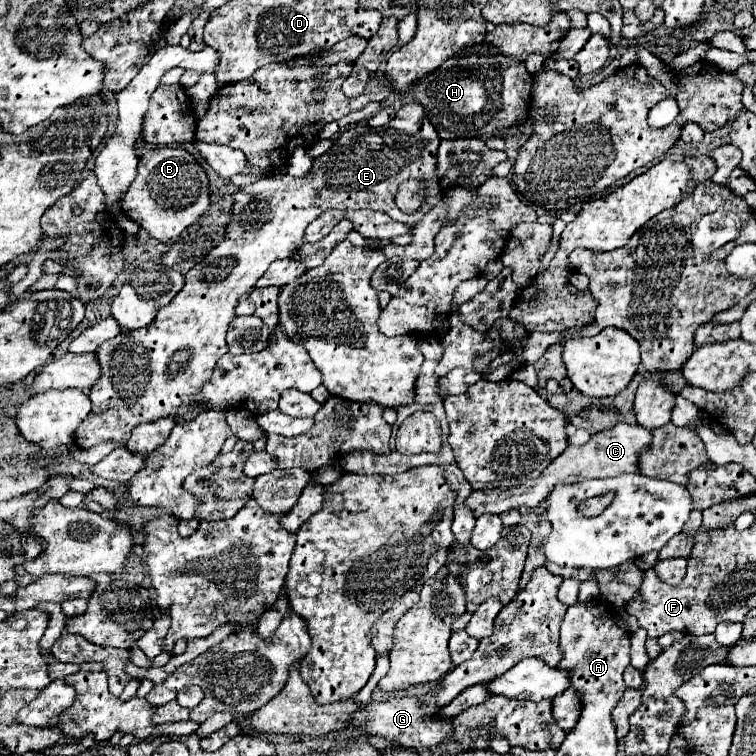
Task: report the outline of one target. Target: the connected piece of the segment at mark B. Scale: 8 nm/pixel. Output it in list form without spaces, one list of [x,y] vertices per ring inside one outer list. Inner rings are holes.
[[[158,147],[140,157],[138,175],[122,201],[122,211],[150,237],[168,241],[178,237],[186,227],[198,223],[208,205],[208,177],[202,165],[180,147]]]

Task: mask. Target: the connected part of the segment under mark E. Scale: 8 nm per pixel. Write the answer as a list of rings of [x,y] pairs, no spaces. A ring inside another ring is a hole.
[[[414,101],[414,103],[400,107],[394,113],[394,117],[382,127],[374,129],[368,125],[358,125],[342,133],[330,151],[314,159],[316,163],[314,163],[314,169],[308,173],[308,177],[276,175],[276,177],[266,177],[246,187],[240,187],[234,193],[232,221],[226,225],[224,241],[212,249],[210,257],[194,265],[194,269],[190,269],[184,275],[186,283],[182,291],[174,297],[174,301],[166,305],[164,309],[160,309],[150,325],[142,329],[134,329],[134,331],[124,331],[118,337],[98,347],[96,357],[98,357],[102,375],[88,393],[92,401],[92,411],[86,417],[86,421],[82,421],[82,425],[76,429],[74,439],[78,447],[90,449],[108,441],[126,443],[134,425],[156,421],[168,415],[180,419],[180,417],[186,417],[186,413],[190,411],[190,419],[194,419],[200,411],[198,411],[198,405],[192,403],[192,397],[206,383],[206,377],[210,377],[218,359],[224,353],[228,353],[226,329],[236,315],[234,309],[238,305],[238,299],[254,287],[254,283],[266,273],[272,261],[286,259],[298,247],[302,247],[302,243],[306,243],[304,239],[306,227],[328,209],[384,211],[384,213],[390,213],[392,219],[402,221],[408,227],[414,227],[428,213],[426,207],[422,207],[414,215],[406,215],[396,207],[394,195],[402,181],[412,179],[412,177],[422,177],[426,181],[432,181],[432,203],[434,205],[438,203],[438,199],[442,197],[442,189],[436,183],[438,143],[440,143],[440,137],[426,115],[426,109]]]

